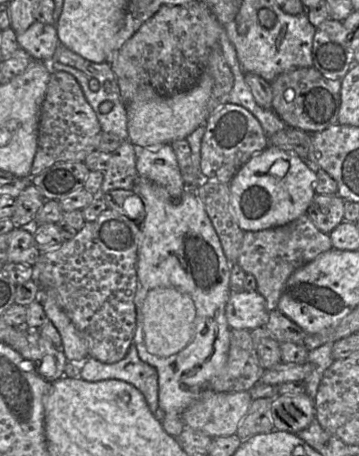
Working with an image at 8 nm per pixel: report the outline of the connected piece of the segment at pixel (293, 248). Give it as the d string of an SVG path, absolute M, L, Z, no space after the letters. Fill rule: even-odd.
M307 214L279 227L261 231L246 231L236 264L247 274L252 274L257 281L257 291L265 298L266 308L269 312L278 309L278 303L289 277L299 268L313 261L320 254L332 249L329 234L323 233L313 224Z

